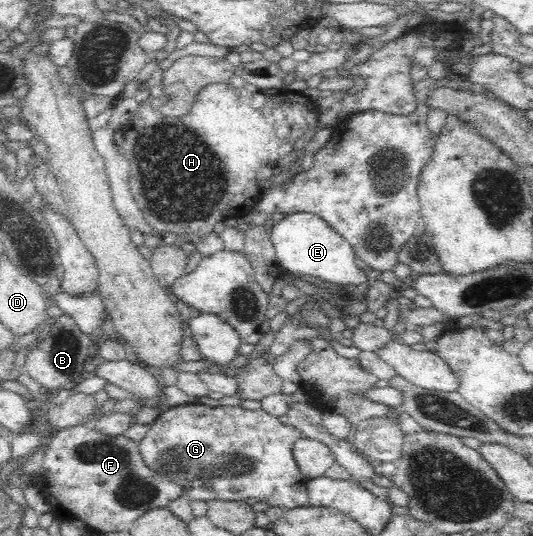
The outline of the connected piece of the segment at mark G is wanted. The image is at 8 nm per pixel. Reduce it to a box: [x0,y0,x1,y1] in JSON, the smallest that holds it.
[139,402,308,511]

